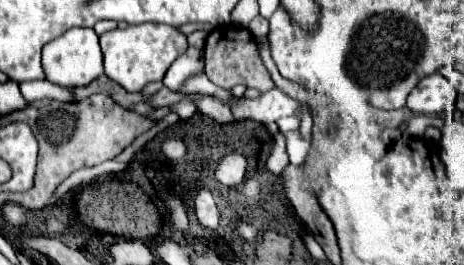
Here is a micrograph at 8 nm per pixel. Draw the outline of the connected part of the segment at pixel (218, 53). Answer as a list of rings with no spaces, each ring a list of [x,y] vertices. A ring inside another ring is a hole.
[[[225,26],[225,28],[217,28],[207,36],[205,42],[205,68],[207,68],[207,78],[225,88],[231,90],[235,84],[243,84],[247,88],[255,88],[259,92],[267,92],[271,90],[275,84],[267,72],[267,68],[261,62],[259,56],[259,48],[255,44],[255,40],[251,38],[251,34],[243,28],[235,28],[235,26]]]

